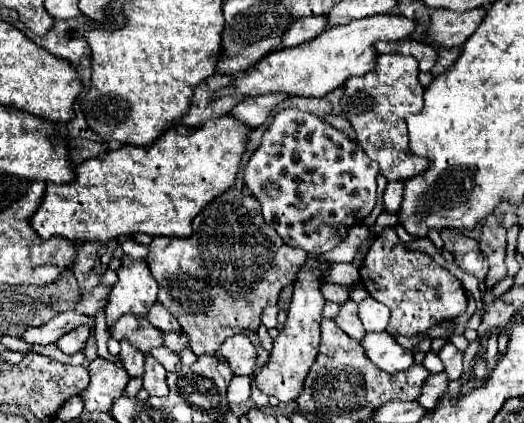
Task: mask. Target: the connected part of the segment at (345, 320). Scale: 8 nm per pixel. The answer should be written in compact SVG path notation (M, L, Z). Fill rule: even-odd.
M352 300L344 302L344 304L340 306L340 312L338 312L338 316L334 318L334 322L336 322L336 326L338 326L342 332L346 332L350 338L360 340L362 334L366 334L366 332L362 330L362 324L358 322L356 310L358 310L358 304L356 304L356 302L352 302Z

